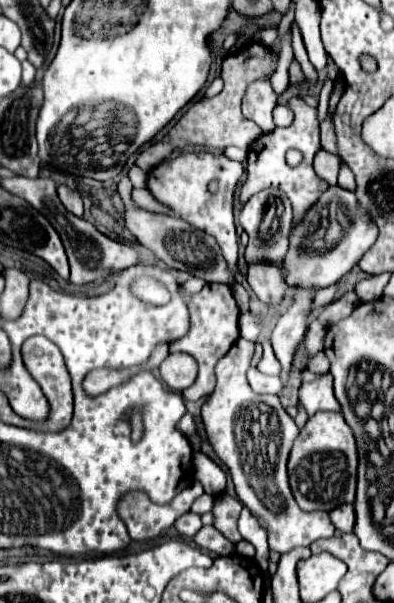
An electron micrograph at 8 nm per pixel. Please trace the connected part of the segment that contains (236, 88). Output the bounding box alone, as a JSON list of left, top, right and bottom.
[136,42,276,172]

